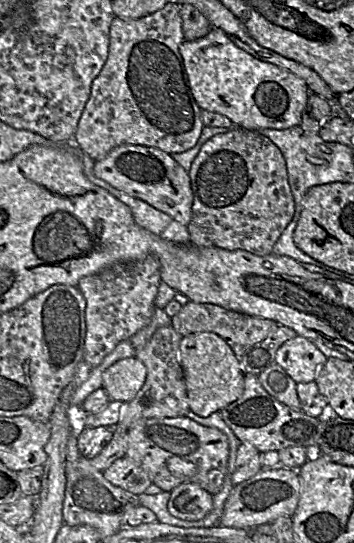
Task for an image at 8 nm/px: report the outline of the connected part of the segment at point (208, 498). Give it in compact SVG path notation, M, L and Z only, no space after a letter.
M182 483L170 491L169 513L182 520L198 521L210 513L213 496L194 483Z

